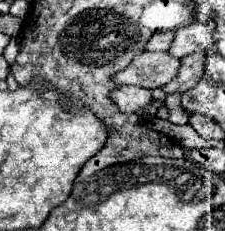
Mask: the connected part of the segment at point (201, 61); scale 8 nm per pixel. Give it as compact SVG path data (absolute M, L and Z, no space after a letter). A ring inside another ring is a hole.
M203 51L201 53L191 53L191 55L183 57L181 61L183 61L183 65L181 65L177 77L171 83L163 85L165 93L173 93L173 91L183 93L183 91L195 87L197 81L203 77L203 71L205 71L205 53Z

